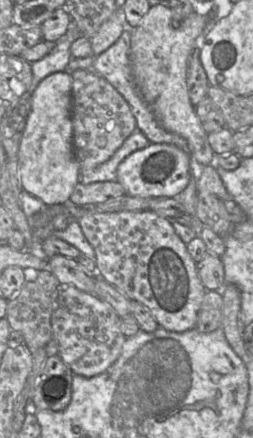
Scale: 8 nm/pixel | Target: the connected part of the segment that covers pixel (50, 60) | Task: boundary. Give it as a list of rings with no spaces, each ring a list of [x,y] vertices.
[[[70,20],[66,33],[56,42],[51,52],[42,59],[31,63],[33,80],[29,92],[33,93],[39,82],[48,75],[66,70],[71,58],[70,47],[81,36],[76,23]]]

